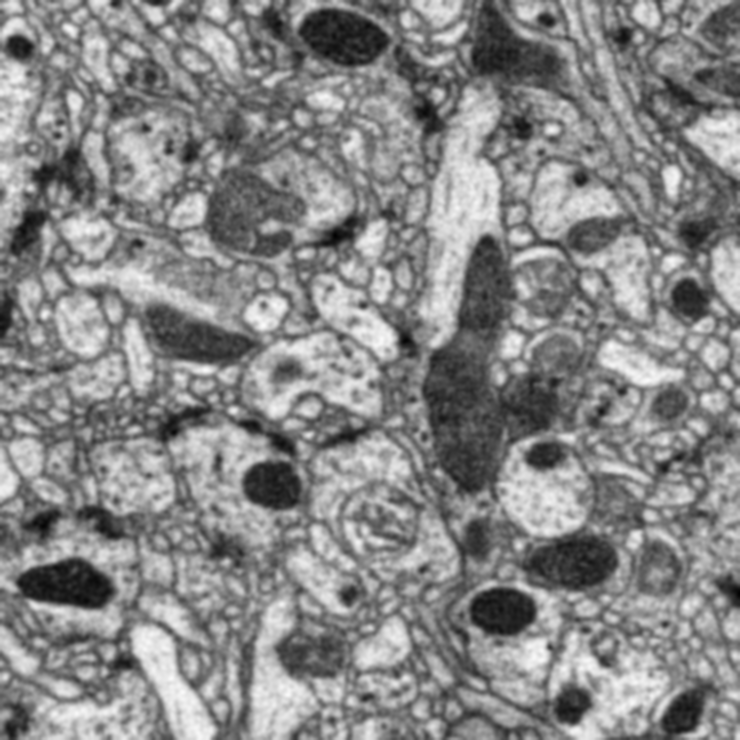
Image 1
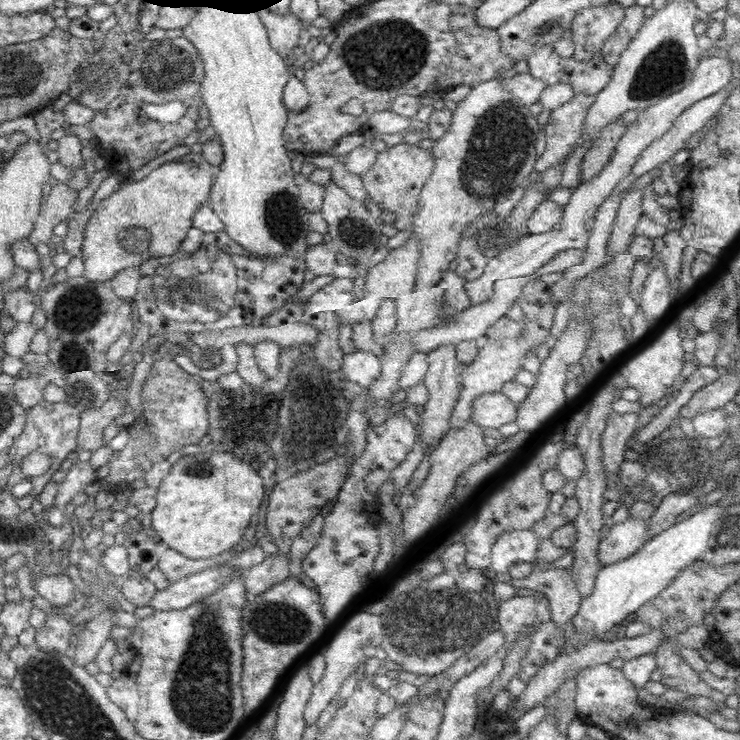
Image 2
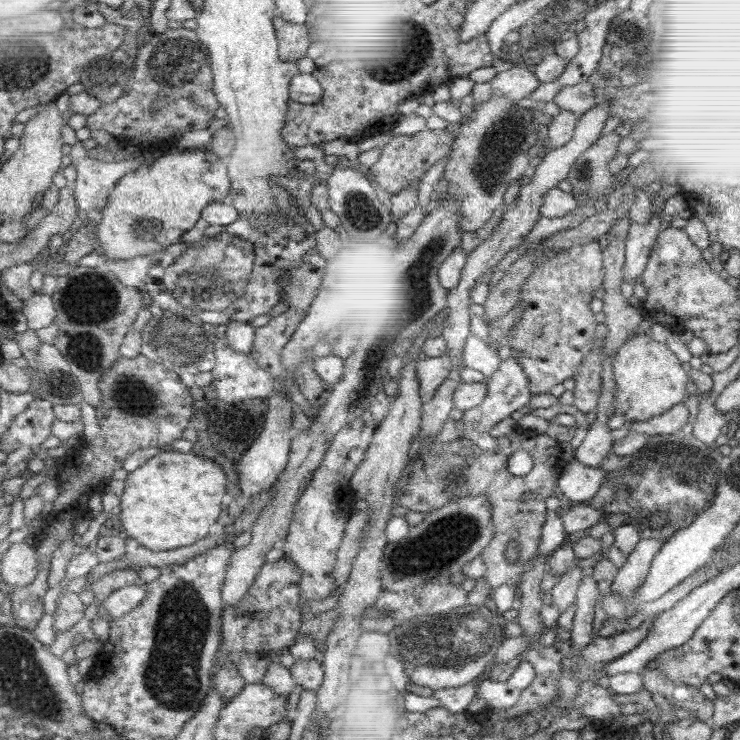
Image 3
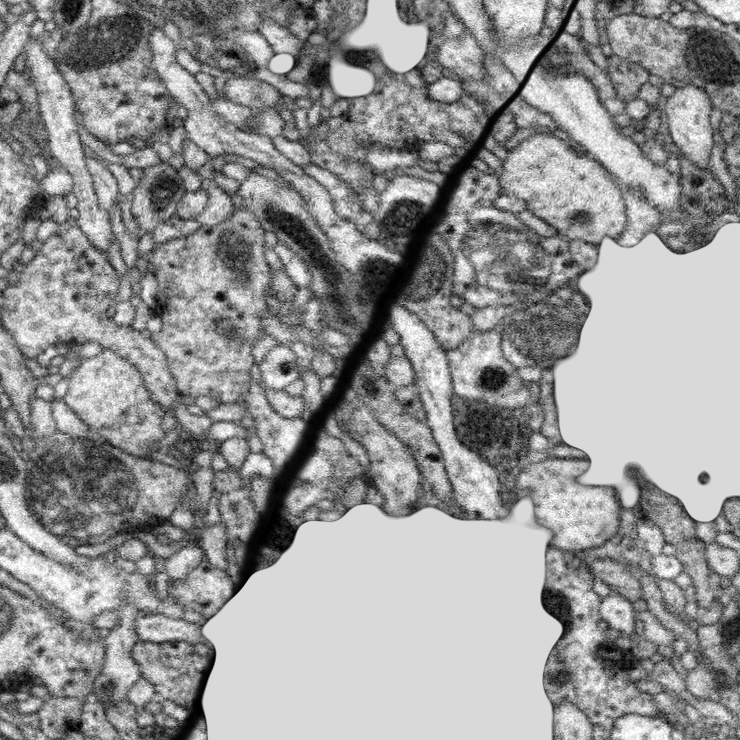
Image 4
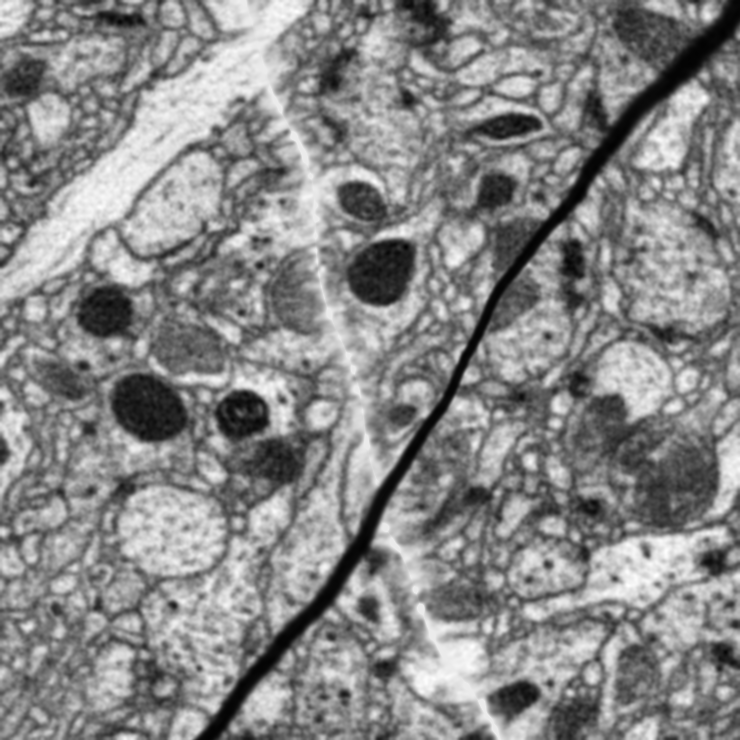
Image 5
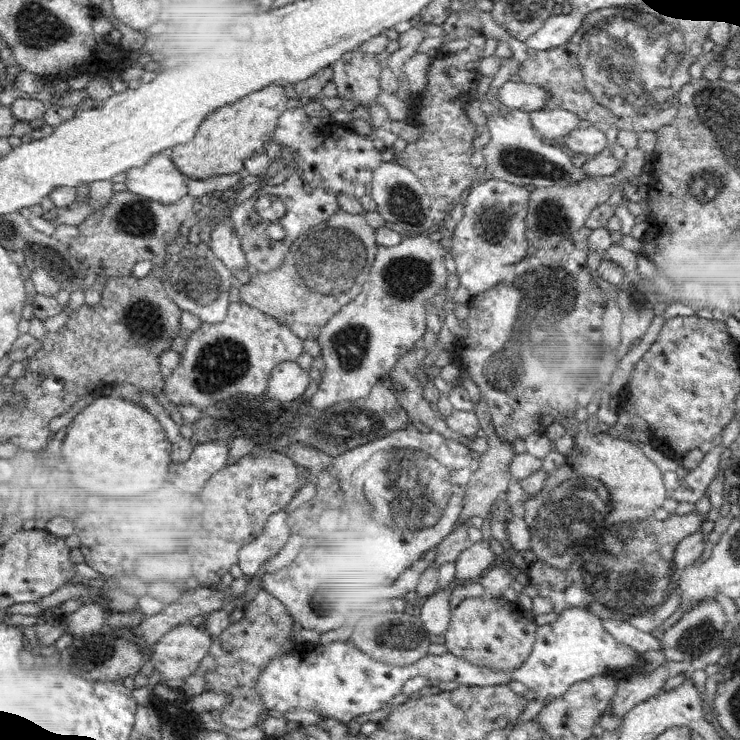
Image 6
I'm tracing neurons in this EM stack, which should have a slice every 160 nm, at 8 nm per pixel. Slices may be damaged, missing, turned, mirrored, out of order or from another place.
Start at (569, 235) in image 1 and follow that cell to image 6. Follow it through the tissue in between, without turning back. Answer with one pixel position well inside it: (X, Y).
(223, 145)

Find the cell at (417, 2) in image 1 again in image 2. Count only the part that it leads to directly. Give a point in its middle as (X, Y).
(285, 30)

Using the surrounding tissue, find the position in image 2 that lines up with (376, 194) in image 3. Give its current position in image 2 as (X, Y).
(366, 202)

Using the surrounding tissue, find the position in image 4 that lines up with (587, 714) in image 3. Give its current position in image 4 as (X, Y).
(169, 723)

